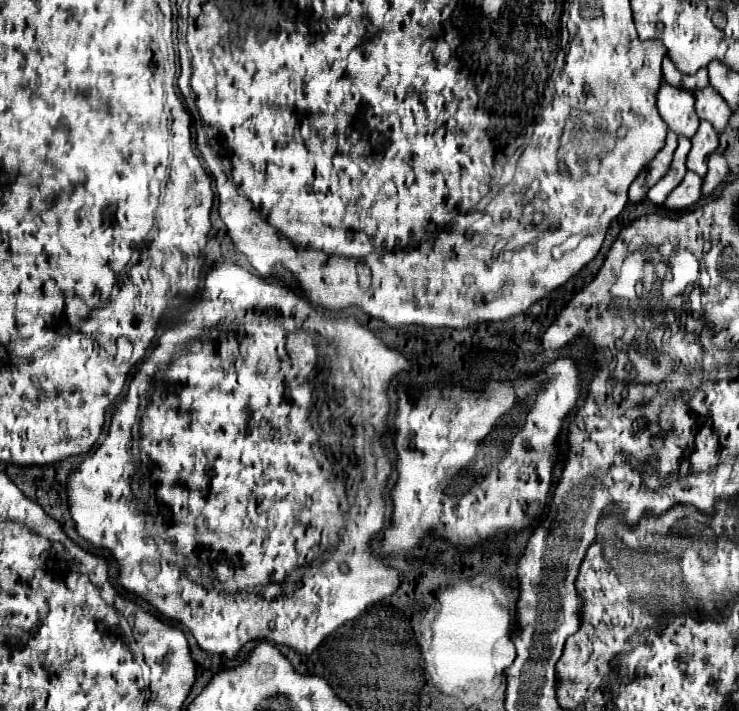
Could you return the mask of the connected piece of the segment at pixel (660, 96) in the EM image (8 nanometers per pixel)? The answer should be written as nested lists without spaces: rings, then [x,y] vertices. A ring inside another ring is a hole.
[[[667,82],[661,84],[657,90],[657,110],[663,122],[679,136],[691,138],[697,132],[699,118],[695,114],[695,100],[693,92],[677,90]]]

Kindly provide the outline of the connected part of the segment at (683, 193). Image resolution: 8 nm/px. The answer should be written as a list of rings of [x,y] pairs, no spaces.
[[[687,172],[683,182],[665,200],[665,208],[671,210],[671,212],[687,210],[699,198],[701,198],[701,178],[697,174],[693,174],[693,172]]]

